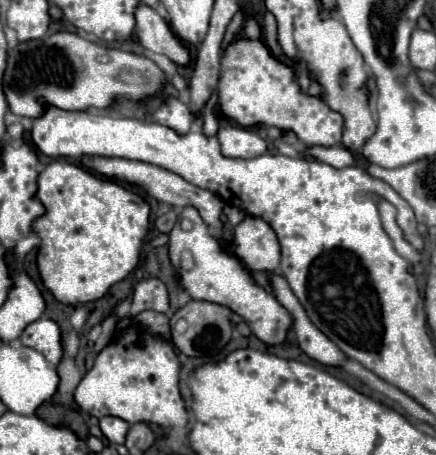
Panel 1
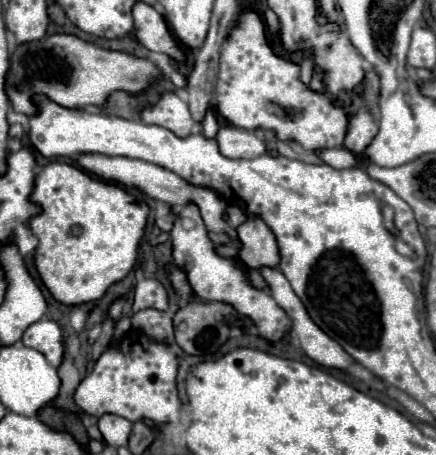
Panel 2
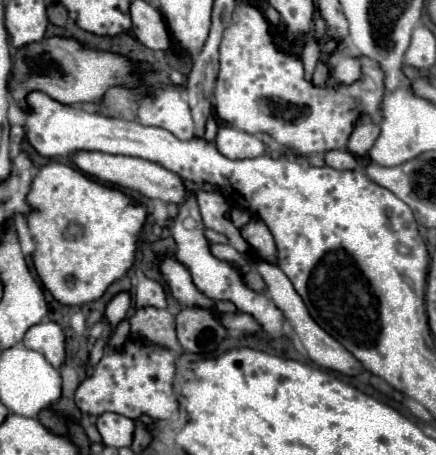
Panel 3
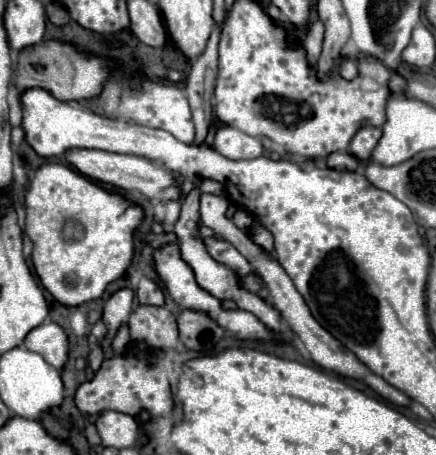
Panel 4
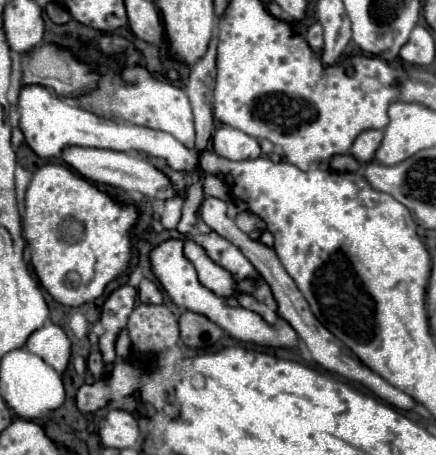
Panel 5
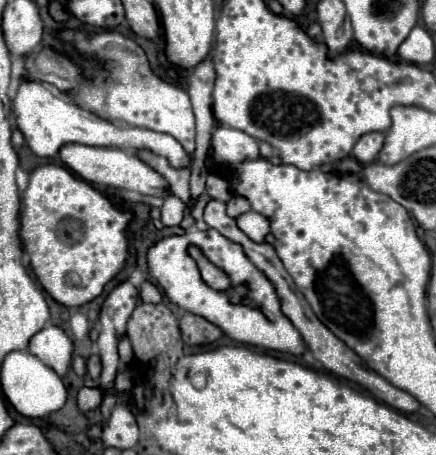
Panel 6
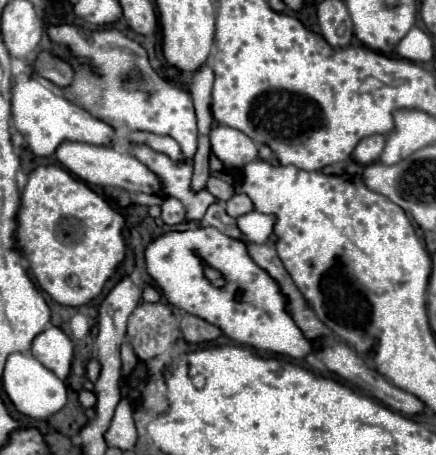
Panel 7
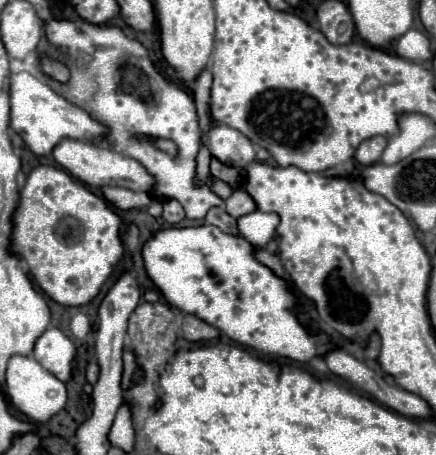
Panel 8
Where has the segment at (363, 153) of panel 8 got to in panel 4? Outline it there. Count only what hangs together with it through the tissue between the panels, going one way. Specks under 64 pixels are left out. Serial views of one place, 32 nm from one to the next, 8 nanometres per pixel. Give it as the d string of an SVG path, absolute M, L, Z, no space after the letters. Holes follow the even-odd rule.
M370 124L358 128L358 132L354 134L354 138L350 140L350 146L348 146L350 154L360 158L360 160L368 160L370 154L372 154L372 148L376 146L380 136L382 136L382 130L374 128Z

